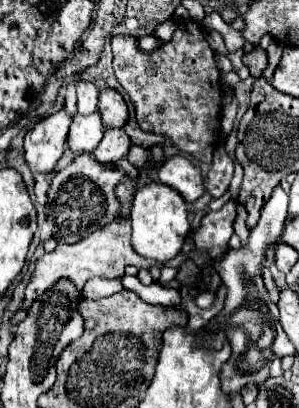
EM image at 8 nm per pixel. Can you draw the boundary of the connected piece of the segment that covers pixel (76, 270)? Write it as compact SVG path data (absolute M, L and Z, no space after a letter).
M115 218L109 224L105 224L101 230L93 232L89 238L85 238L85 240L73 244L73 246L71 244L61 244L51 254L45 254L35 264L35 272L31 276L31 282L29 282L27 290L25 290L25 300L23 300L23 306L21 308L29 308L37 298L41 298L49 288L53 288L63 278L69 278L69 282L77 288L77 292L81 292L83 284L87 280L95 278L95 276L101 276L101 278L121 278L121 276L125 276L125 266L129 266L129 264L137 266L139 270L147 270L151 266L178 268L186 259L193 260L199 269L209 264L208 255L195 250L187 254L180 252L173 260L162 264L155 262L155 260L149 260L149 258L143 258L143 256L139 256L133 250L131 242L129 242L129 232L131 232L129 220Z

